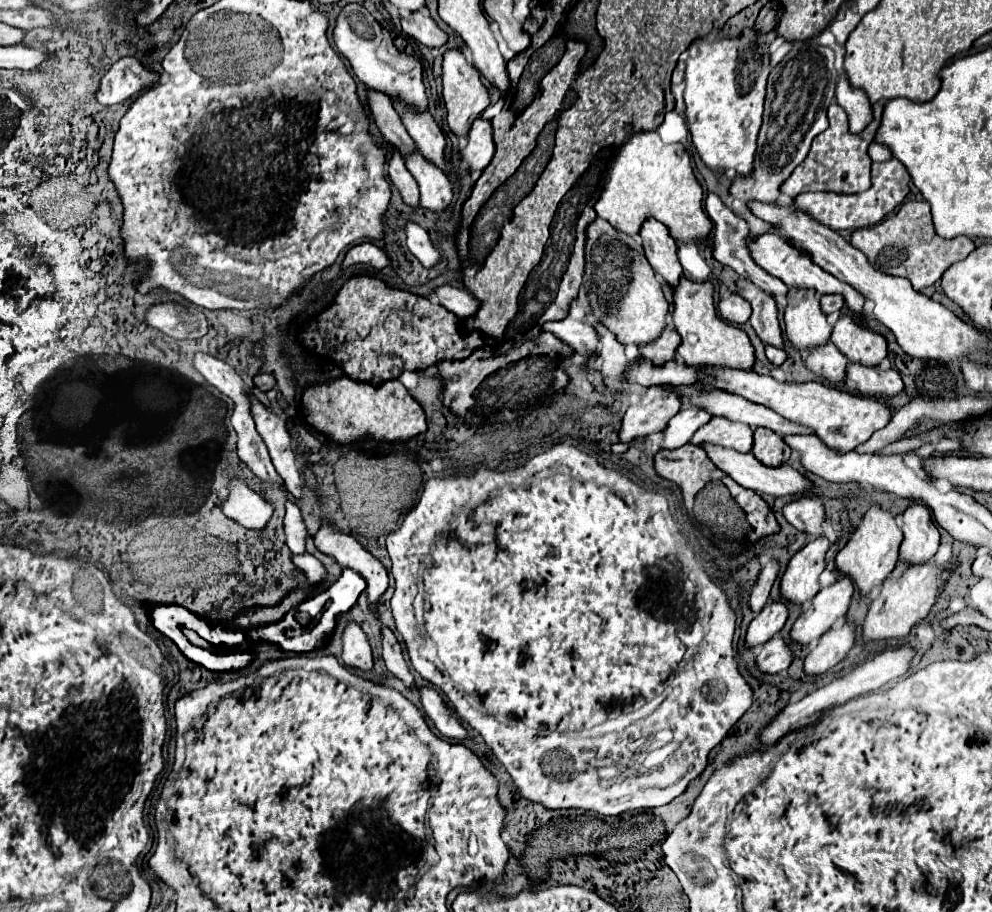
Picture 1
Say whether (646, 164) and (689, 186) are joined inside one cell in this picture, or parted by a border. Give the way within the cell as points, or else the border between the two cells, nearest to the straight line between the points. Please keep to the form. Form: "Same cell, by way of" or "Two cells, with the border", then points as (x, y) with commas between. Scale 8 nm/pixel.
Same cell, by way of (683, 188)

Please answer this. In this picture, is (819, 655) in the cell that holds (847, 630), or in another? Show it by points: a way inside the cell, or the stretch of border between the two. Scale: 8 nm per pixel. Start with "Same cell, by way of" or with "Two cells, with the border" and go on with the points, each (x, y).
Same cell, by way of (831, 640)

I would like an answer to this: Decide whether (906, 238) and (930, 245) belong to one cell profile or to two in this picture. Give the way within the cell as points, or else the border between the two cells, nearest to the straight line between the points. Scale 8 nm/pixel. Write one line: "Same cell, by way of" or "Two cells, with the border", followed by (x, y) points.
Same cell, by way of (917, 242)

